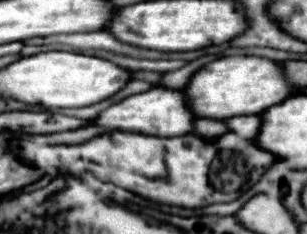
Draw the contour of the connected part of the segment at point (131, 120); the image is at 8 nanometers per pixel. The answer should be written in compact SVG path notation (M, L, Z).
M151 87L145 93L131 95L109 109L101 111L91 123L107 129L107 131L141 131L141 135L165 135L165 137L175 137L175 135L187 135L193 129L193 115L185 105L185 95L183 91L171 91L163 87Z

